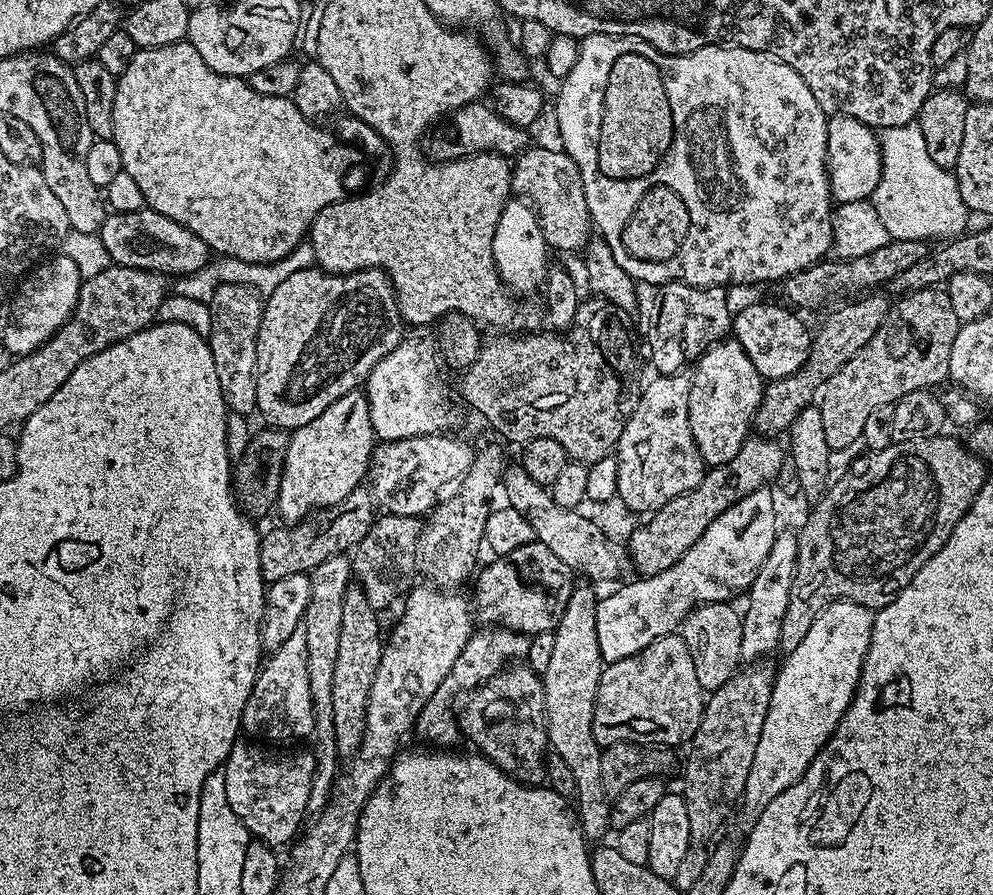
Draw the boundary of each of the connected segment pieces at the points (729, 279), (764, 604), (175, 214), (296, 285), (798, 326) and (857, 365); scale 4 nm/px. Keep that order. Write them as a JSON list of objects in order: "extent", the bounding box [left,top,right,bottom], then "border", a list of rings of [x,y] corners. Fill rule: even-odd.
[{"extent":[556,34,834,288],"border":[[[590,34],[580,40],[578,62],[566,78],[559,81],[560,93],[556,96],[556,128],[560,131],[562,151],[578,166],[578,174],[582,174],[582,186],[586,194],[588,217],[591,218],[599,239],[610,246],[610,254],[618,266],[633,281],[641,285],[653,284],[659,286],[679,282],[682,284],[696,284],[700,288],[713,286],[729,286],[728,284],[764,284],[767,280],[783,281],[795,272],[809,268],[812,264],[819,264],[832,252],[832,210],[834,201],[832,191],[828,185],[828,116],[818,106],[814,94],[810,94],[810,86],[802,82],[799,74],[781,60],[768,55],[767,52],[755,52],[749,48],[738,48],[722,44],[711,44],[684,56],[666,56],[654,46],[632,36],[607,36],[606,34]],[[624,54],[638,54],[647,61],[656,64],[658,74],[665,83],[665,90],[671,96],[673,110],[673,140],[663,160],[652,172],[644,177],[633,180],[619,180],[608,178],[599,172],[598,138],[599,123],[602,122],[603,94],[606,92],[607,74],[613,69],[614,62]]]},{"extent":[740,531,798,662],"border":[[[777,531],[774,546],[770,546],[770,554],[766,554],[766,562],[762,562],[762,570],[748,587],[746,599],[748,609],[742,612],[742,646],[740,659],[744,662],[756,662],[767,652],[776,652],[780,642],[782,618],[786,614],[786,606],[790,606],[790,586],[794,586],[794,570],[798,562],[797,533]]]},{"extent":[111,42,392,264],"border":[[[181,42],[178,44],[171,44],[170,46],[158,46],[157,48],[142,48],[135,54],[134,58],[130,60],[130,66],[126,66],[126,70],[120,75],[116,82],[116,97],[114,98],[114,130],[112,131],[111,140],[116,143],[118,150],[122,154],[122,166],[124,172],[130,174],[131,178],[134,178],[135,182],[138,182],[138,187],[142,190],[144,195],[144,203],[149,208],[153,208],[158,214],[162,214],[166,218],[174,218],[174,222],[178,222],[182,226],[186,226],[186,230],[190,230],[194,234],[198,234],[198,238],[202,238],[202,242],[206,242],[209,249],[213,253],[219,254],[221,257],[229,256],[230,258],[241,259],[246,263],[262,263],[270,264],[275,260],[286,258],[287,255],[295,253],[299,244],[305,243],[306,237],[312,227],[312,219],[322,211],[327,204],[336,204],[339,200],[346,200],[349,196],[355,196],[365,187],[364,183],[367,182],[368,176],[372,179],[373,185],[378,185],[384,181],[385,178],[392,173],[392,150],[389,148],[388,143],[376,133],[370,126],[366,126],[361,120],[353,119],[352,132],[356,136],[352,136],[348,141],[339,140],[332,132],[320,132],[321,125],[319,123],[310,121],[304,117],[302,110],[296,108],[295,102],[290,98],[266,98],[262,94],[258,94],[239,76],[223,76],[218,74],[214,70],[210,70],[210,66],[206,66],[206,62],[202,62],[202,54],[198,54],[198,50],[194,50],[194,46],[187,42]]]},{"extent":[256,267,406,430],"border":[[[297,267],[290,278],[278,285],[278,290],[266,297],[264,300],[264,313],[262,314],[262,326],[258,330],[258,362],[256,363],[256,385],[258,386],[258,398],[256,406],[259,415],[264,415],[263,423],[274,428],[283,428],[285,430],[295,430],[306,426],[306,422],[314,422],[326,406],[338,402],[342,394],[350,394],[357,391],[367,381],[370,370],[398,346],[398,342],[404,339],[406,335],[406,325],[404,319],[400,317],[400,311],[396,305],[396,292],[392,289],[392,284],[388,281],[388,275],[381,272],[379,268],[367,268],[361,272],[351,272],[345,276],[336,276],[333,272],[326,272],[319,267],[312,268]]]},{"extent":[731,304,813,382],"border":[[[748,304],[741,312],[737,311],[732,318],[731,335],[740,343],[742,350],[746,350],[750,362],[754,362],[754,370],[758,370],[758,374],[768,382],[794,374],[806,363],[808,351],[812,349],[813,333],[810,328],[808,332],[807,326],[796,317],[799,315],[791,307],[780,304]]]},{"extent":[818,287,961,451],"border":[[[943,287],[923,288],[917,292],[909,292],[901,295],[900,300],[891,305],[886,314],[886,322],[846,362],[846,366],[834,373],[831,378],[824,383],[822,391],[818,396],[818,407],[822,414],[822,427],[826,434],[826,446],[830,446],[832,451],[842,450],[843,447],[850,446],[855,440],[862,437],[862,426],[866,426],[866,418],[873,410],[878,410],[878,406],[894,405],[896,401],[902,399],[911,391],[922,391],[924,389],[935,389],[935,384],[945,383],[948,380],[950,370],[950,346],[958,334],[961,320],[952,314],[950,310],[950,298]]]}]

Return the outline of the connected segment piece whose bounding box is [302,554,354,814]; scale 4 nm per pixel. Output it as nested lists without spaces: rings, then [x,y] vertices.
[[[347,555],[326,558],[310,574],[310,602],[306,606],[303,629],[306,634],[307,670],[310,673],[310,698],[314,706],[316,721],[312,736],[316,745],[316,765],[314,782],[310,786],[309,813],[321,812],[332,797],[332,787],[342,768],[342,757],[336,753],[336,735],[334,734],[334,706],[330,699],[330,686],[334,686],[334,658],[338,658],[338,641],[342,630],[342,598],[353,583],[352,562]]]

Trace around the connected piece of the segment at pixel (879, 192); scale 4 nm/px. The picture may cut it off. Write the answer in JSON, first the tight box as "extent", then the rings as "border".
{"extent":[870,123,969,242],"border":[[[919,123],[882,128],[878,135],[882,174],[870,199],[889,237],[894,240],[947,242],[963,236],[969,227],[968,207],[962,202],[955,175],[930,158]]]}

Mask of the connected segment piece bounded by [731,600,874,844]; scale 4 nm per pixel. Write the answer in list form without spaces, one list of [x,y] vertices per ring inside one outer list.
[[[836,600],[826,610],[822,610],[818,618],[814,618],[814,626],[810,626],[801,644],[783,657],[784,665],[779,665],[776,681],[772,684],[770,710],[766,710],[766,722],[762,722],[762,738],[758,738],[758,750],[754,750],[754,762],[750,762],[750,775],[746,777],[744,795],[740,797],[738,811],[731,821],[731,837],[735,843],[744,843],[758,824],[762,810],[766,810],[766,806],[770,806],[770,802],[774,802],[782,790],[790,790],[790,786],[794,786],[794,782],[806,774],[810,762],[814,762],[816,755],[826,747],[838,722],[842,722],[856,696],[856,687],[862,683],[862,666],[872,641],[873,615],[873,609],[858,602]]]

